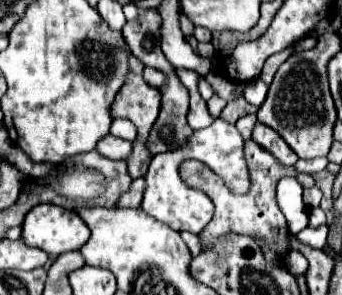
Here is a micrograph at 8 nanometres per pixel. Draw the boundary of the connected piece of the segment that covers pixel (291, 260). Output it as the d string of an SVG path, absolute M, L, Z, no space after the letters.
M288 252L288 256L286 256L286 268L298 278L298 276L306 274L308 260L300 252Z

